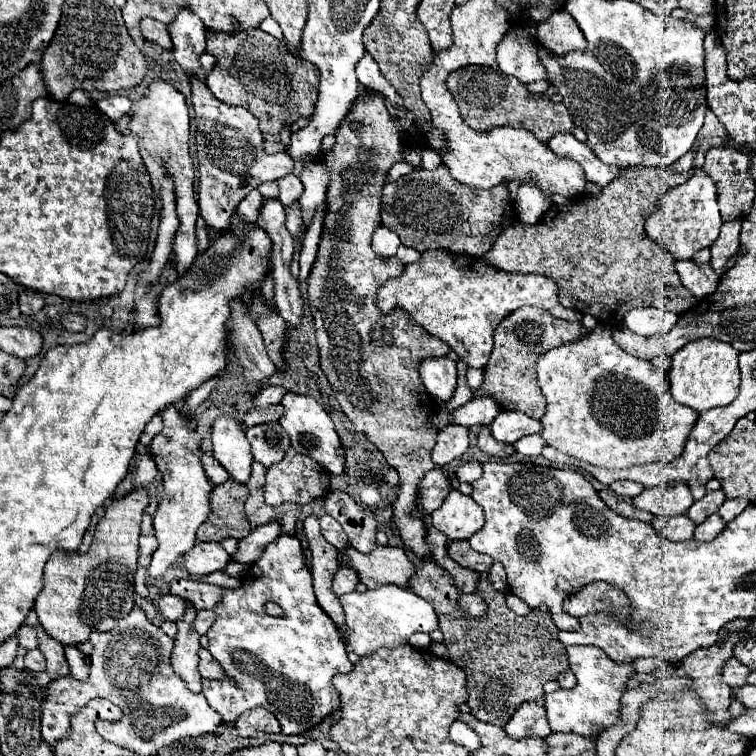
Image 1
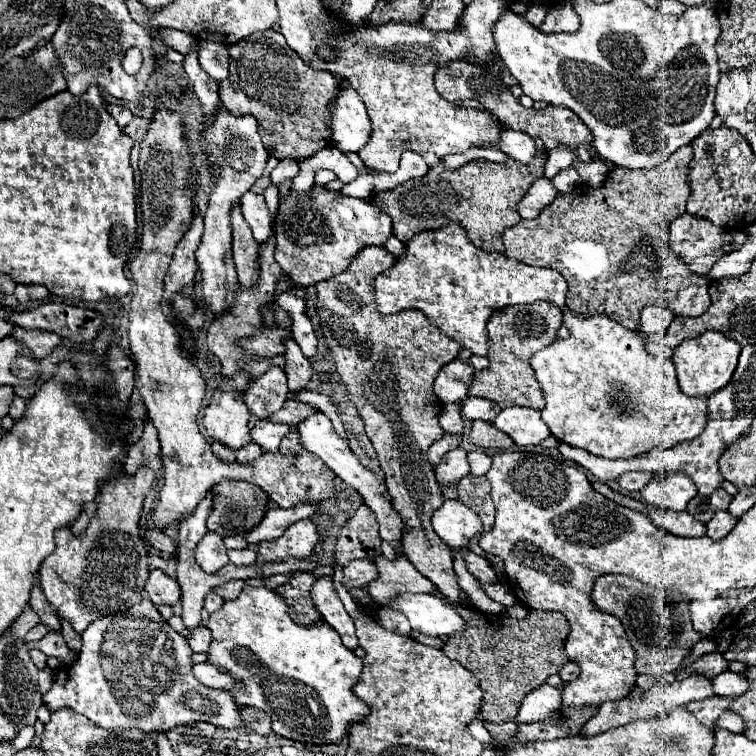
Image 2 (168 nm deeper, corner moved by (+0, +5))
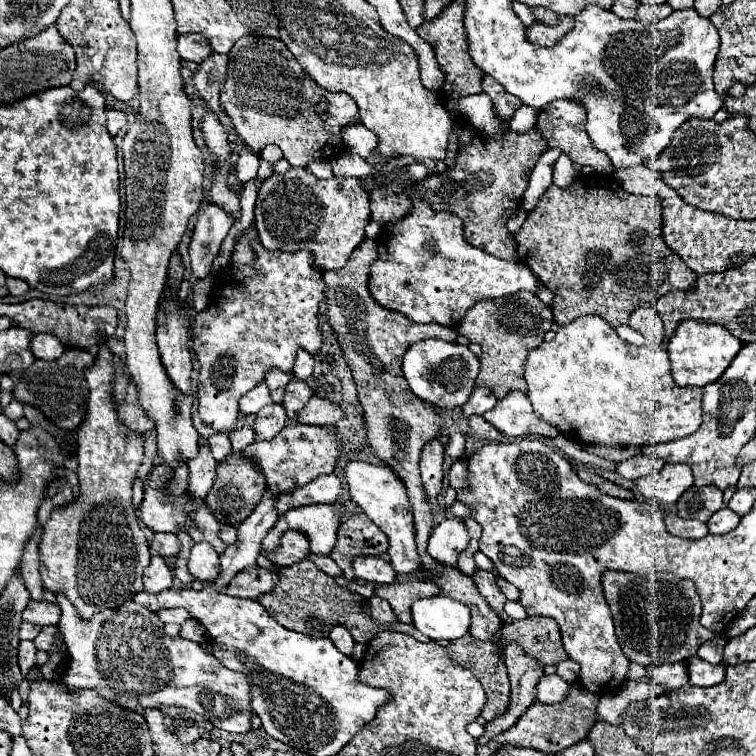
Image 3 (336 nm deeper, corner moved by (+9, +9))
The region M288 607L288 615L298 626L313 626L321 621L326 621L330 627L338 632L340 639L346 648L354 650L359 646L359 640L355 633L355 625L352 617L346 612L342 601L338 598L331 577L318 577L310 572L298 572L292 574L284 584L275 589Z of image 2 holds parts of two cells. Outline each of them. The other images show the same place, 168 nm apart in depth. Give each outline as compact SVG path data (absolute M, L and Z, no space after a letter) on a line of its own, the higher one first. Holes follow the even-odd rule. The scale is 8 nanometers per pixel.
M298 572L275 589L275 592L284 599L291 620L298 626L309 627L323 621L322 613L318 612L311 597L316 580L318 580L316 574Z
M318 577L311 590L311 597L322 613L323 621L330 624L338 632L340 639L346 648L354 650L359 646L359 640L355 633L355 625L352 617L346 612L342 601L338 598L331 577Z

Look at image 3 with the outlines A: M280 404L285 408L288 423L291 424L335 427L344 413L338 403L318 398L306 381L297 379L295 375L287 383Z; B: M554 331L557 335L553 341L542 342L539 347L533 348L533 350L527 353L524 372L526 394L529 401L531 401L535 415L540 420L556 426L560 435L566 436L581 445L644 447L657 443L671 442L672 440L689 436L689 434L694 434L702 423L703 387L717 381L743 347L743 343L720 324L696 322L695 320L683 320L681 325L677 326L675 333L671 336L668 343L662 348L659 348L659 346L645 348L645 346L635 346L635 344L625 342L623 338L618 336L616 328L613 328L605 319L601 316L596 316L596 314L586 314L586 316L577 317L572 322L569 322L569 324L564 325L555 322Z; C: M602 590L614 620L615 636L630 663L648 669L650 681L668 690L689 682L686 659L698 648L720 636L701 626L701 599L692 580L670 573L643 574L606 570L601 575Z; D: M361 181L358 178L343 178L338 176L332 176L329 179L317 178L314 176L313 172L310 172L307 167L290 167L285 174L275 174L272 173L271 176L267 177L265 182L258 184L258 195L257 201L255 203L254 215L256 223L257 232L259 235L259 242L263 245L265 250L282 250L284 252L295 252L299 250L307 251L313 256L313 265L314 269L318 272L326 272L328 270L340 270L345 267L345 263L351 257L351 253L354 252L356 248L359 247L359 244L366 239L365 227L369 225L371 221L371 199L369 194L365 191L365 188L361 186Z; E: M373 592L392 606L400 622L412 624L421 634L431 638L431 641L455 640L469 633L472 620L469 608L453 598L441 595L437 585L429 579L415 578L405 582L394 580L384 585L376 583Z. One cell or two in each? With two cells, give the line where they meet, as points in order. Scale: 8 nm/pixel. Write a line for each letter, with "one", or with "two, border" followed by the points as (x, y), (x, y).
A: two, border (313, 394), (297, 414), (296, 420), (298, 422)
B: two, border (665, 346), (672, 379), (682, 386), (699, 385), (702, 387)
C: two, border (685, 660), (656, 663), (647, 668)
D: one
E: two, border (440, 595), (418, 597), (415, 599), (409, 608), (412, 623)

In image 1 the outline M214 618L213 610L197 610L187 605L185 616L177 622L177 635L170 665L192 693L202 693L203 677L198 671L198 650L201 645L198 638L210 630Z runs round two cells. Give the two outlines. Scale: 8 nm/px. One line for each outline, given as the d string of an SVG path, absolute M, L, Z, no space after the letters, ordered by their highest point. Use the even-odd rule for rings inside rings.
M187 605L185 616L177 622L177 635L172 648L170 665L174 673L186 683L187 690L200 694L202 693L203 677L198 671L198 650L201 646L198 638L201 635L191 628L191 620L196 612L197 609Z
M197 610L194 618L191 620L191 628L198 635L205 635L213 625L215 613L213 610Z

